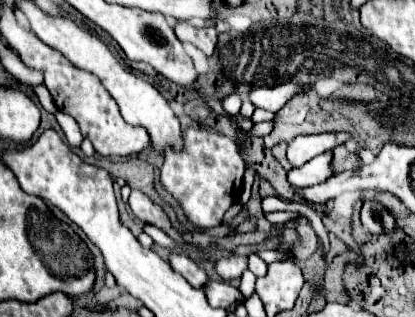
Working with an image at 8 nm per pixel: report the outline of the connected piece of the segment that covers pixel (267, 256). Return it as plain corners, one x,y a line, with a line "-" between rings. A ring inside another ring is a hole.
278,250
256,251
256,255
258,255
260,259
264,259
267,264
270,264
275,261
285,261
286,259
288,259
288,257
296,259
296,257
294,257
293,252
282,253

